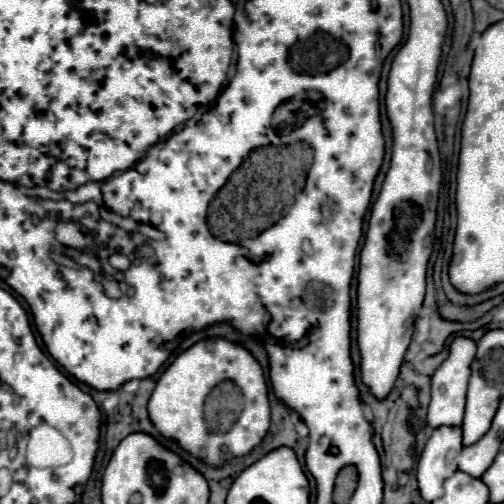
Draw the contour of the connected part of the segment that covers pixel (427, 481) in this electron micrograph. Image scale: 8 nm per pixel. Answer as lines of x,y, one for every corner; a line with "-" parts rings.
441,426
433,430
431,438
427,440
419,466
417,466
417,480
419,492
425,502
433,502
441,498
441,484
457,470
457,456
461,452
461,428

